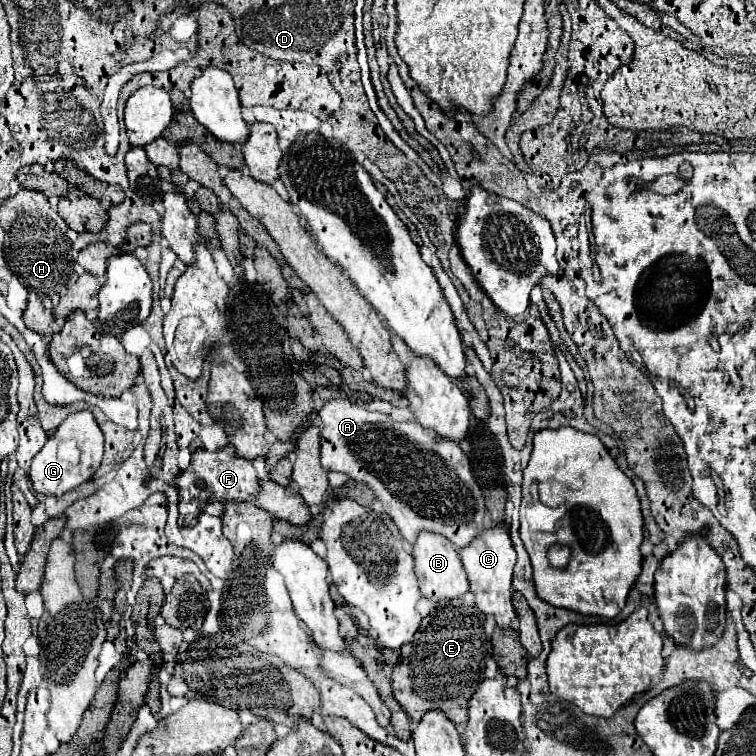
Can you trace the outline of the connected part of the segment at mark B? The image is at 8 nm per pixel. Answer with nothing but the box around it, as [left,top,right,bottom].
[413,532,469,602]

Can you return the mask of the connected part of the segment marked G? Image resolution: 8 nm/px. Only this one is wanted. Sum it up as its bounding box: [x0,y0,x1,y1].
[29,410,103,496]

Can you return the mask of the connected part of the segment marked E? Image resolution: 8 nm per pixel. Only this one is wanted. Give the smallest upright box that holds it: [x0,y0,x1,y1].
[391,600,491,724]

